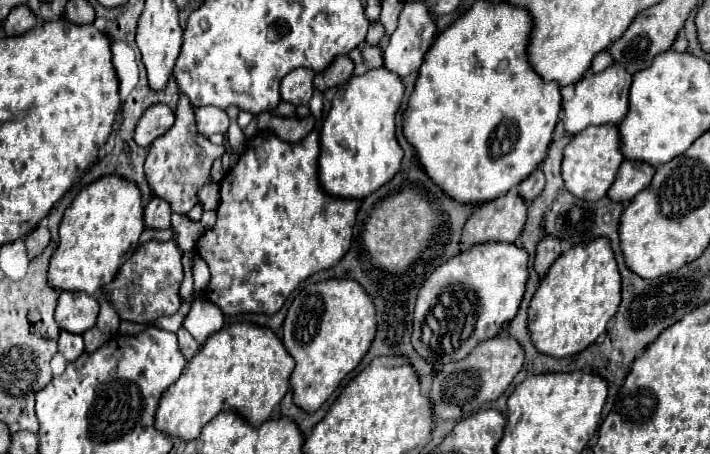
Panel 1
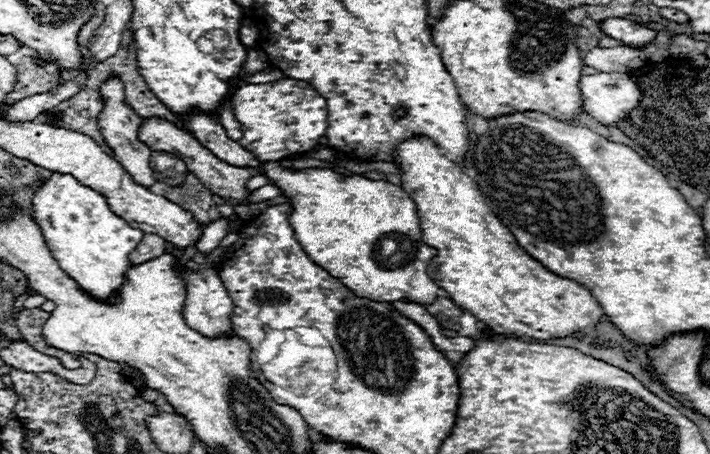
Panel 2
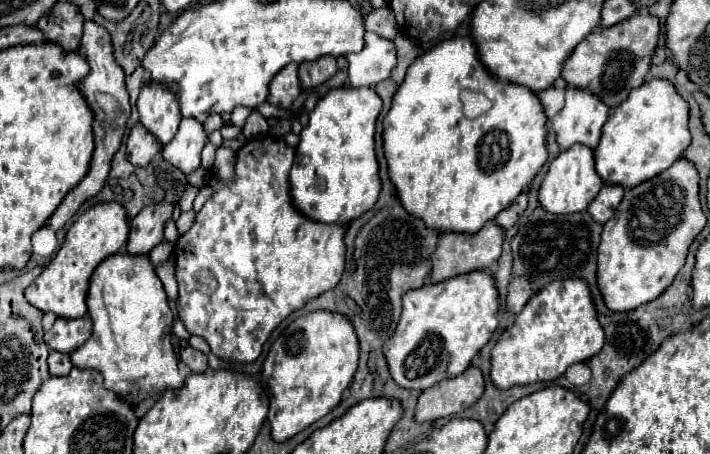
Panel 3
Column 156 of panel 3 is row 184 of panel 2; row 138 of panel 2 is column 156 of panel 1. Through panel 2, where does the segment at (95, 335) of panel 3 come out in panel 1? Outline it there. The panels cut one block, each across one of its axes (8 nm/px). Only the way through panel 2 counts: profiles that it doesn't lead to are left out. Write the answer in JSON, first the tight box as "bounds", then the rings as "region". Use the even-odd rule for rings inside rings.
{"bounds":[144,196,170,230],"region":[[[154,196],[144,208],[144,226],[150,230],[166,230],[170,228],[170,214],[170,204]]]}

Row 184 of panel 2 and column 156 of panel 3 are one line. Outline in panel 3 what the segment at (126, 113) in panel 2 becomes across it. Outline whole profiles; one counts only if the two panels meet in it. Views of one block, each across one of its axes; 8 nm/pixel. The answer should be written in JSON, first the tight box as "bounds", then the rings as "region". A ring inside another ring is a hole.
{"bounds":[126,124,162,168],"region":[[[136,124],[130,134],[128,134],[128,144],[126,144],[126,152],[128,152],[128,160],[134,166],[146,168],[152,160],[152,156],[156,152],[160,152],[162,146],[156,142],[156,138],[152,138],[152,134],[148,134],[148,130],[144,130],[144,126]]]}

